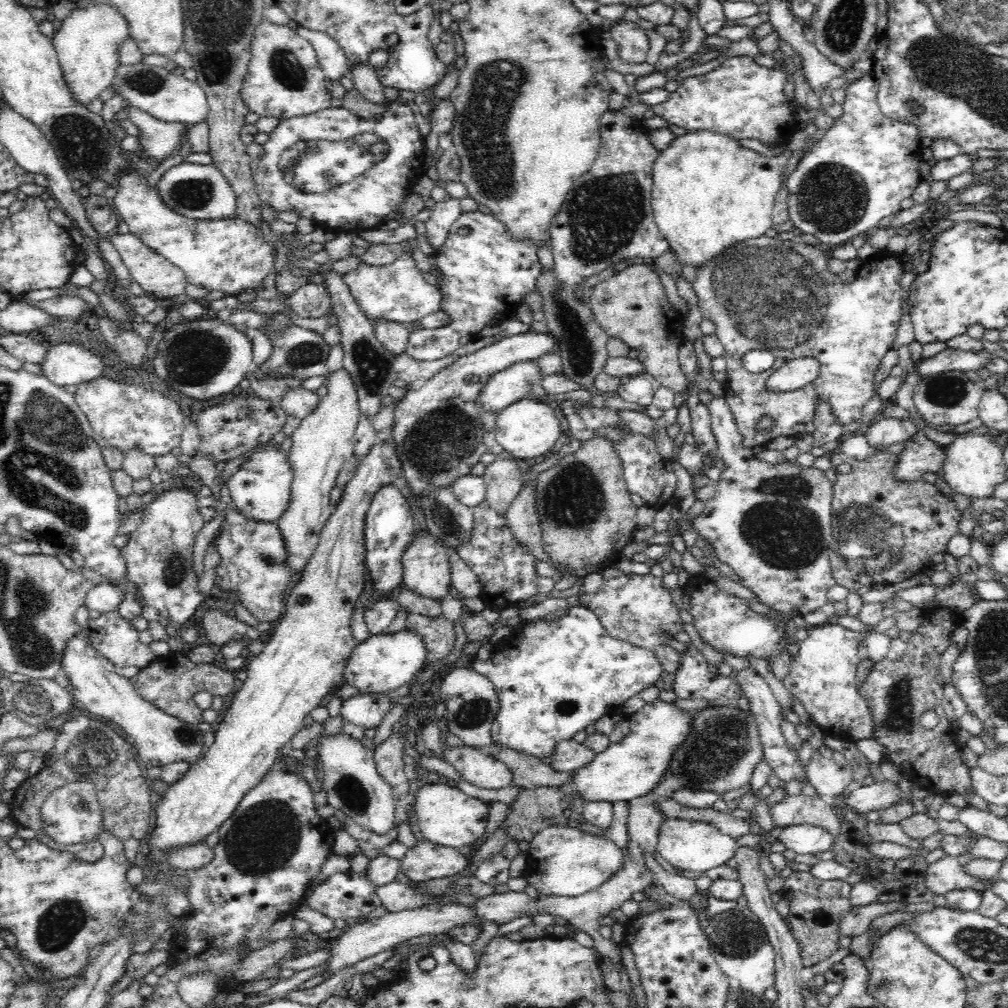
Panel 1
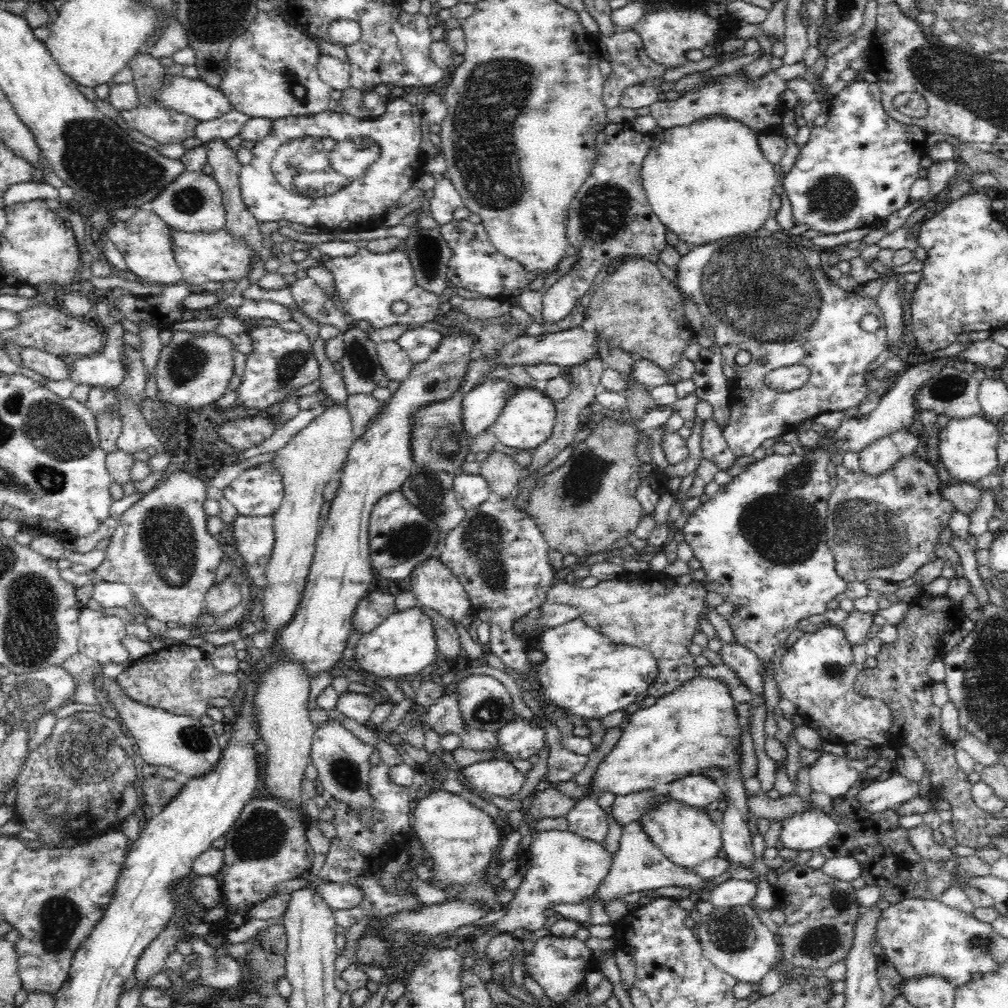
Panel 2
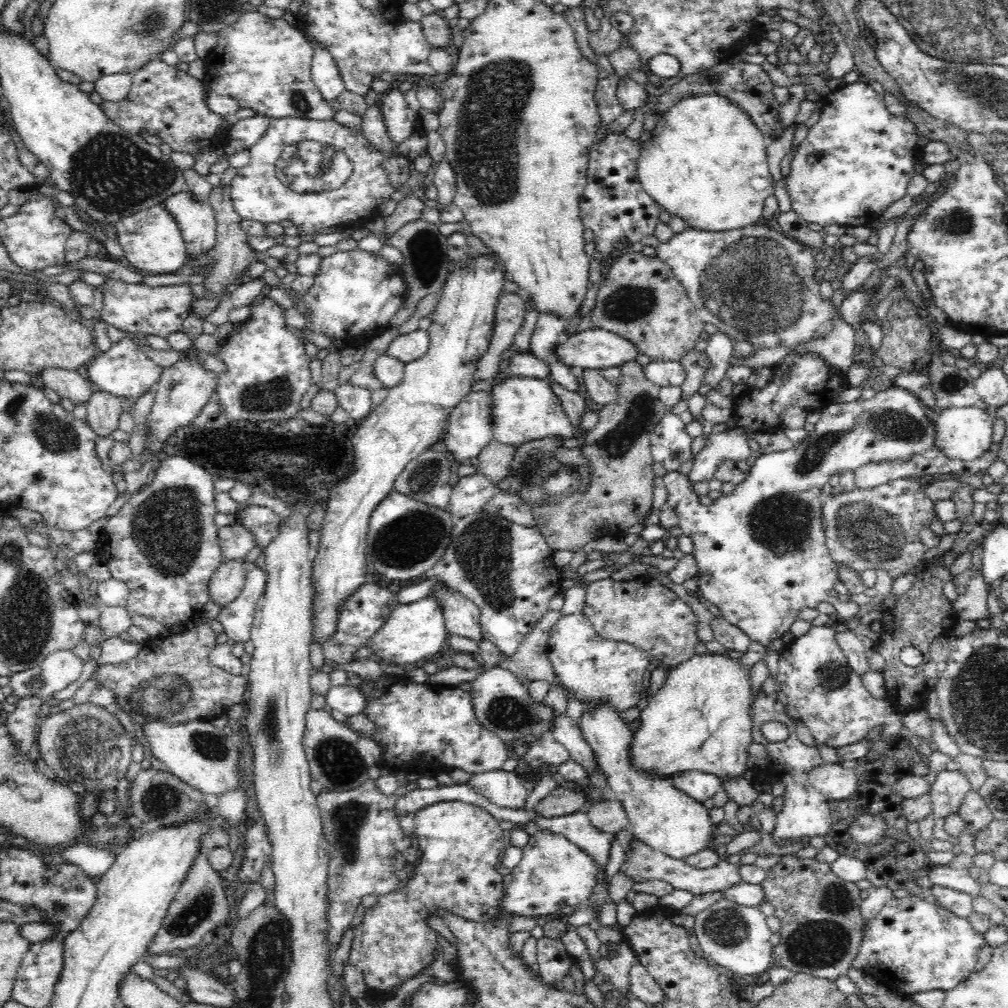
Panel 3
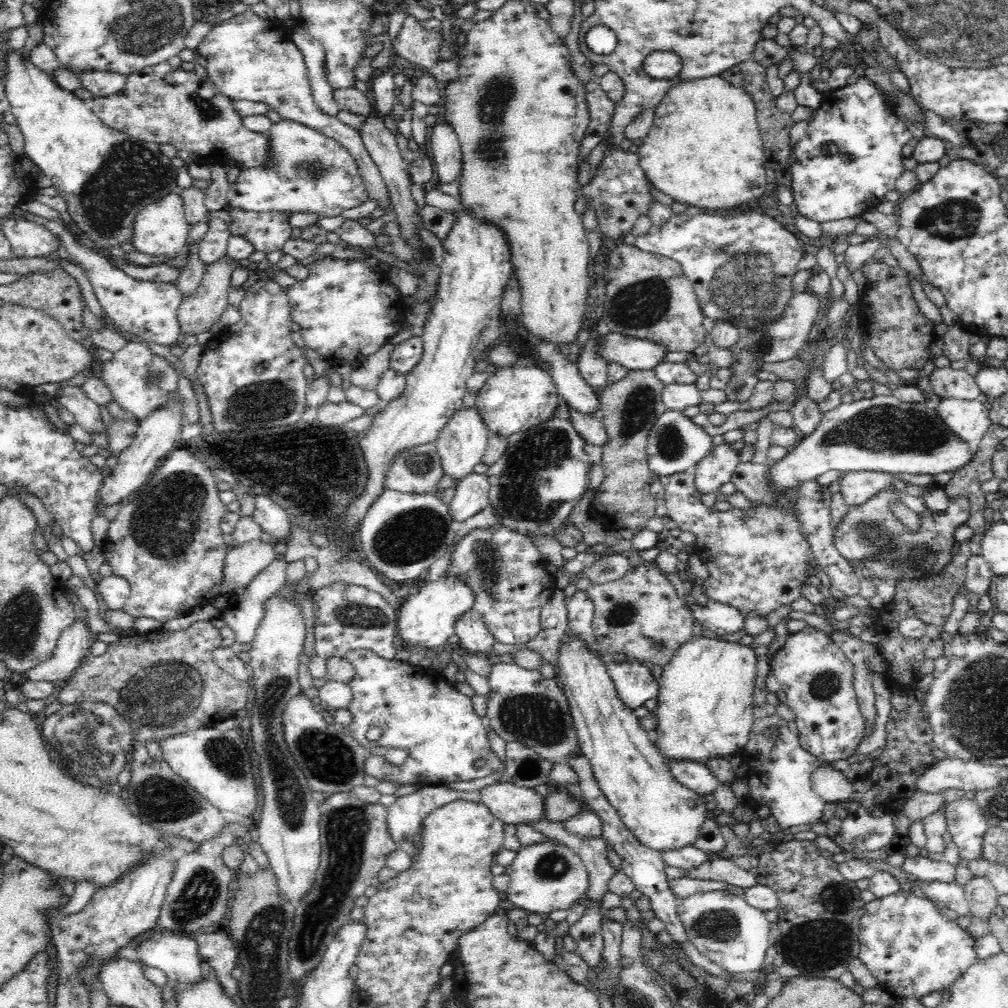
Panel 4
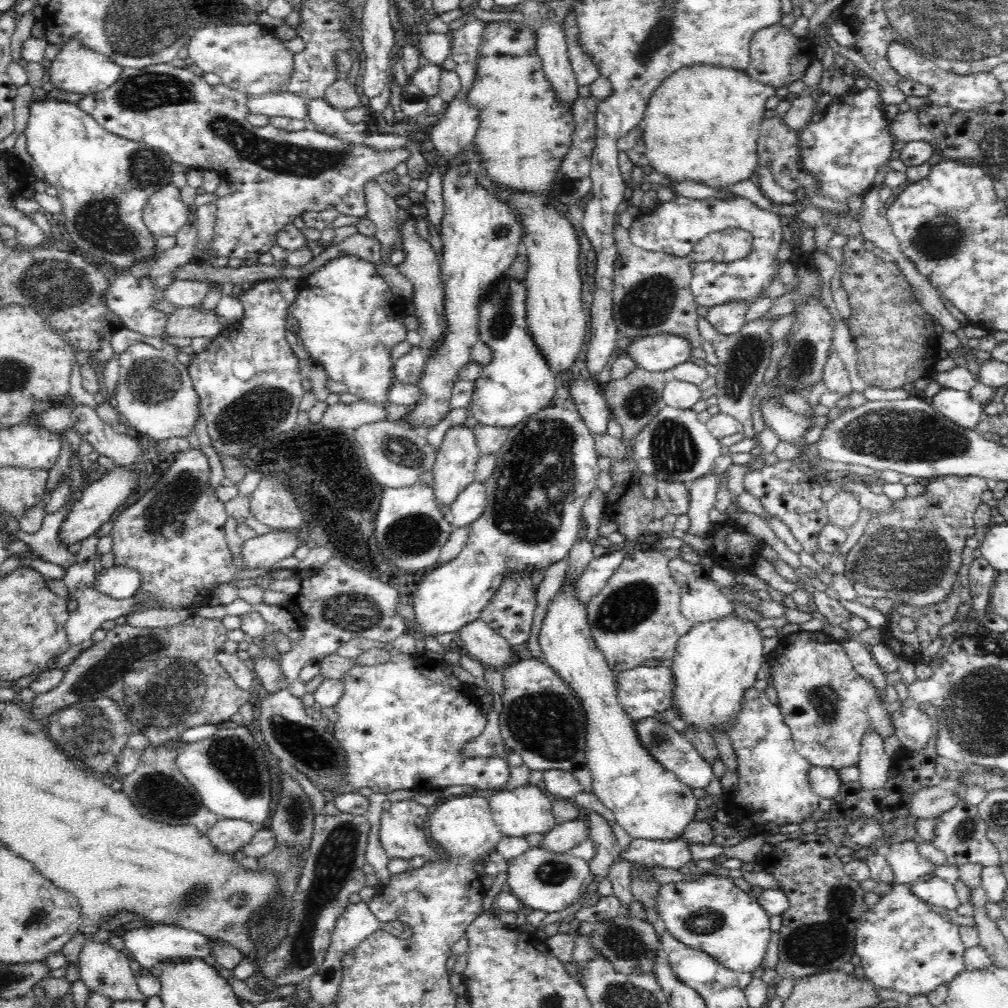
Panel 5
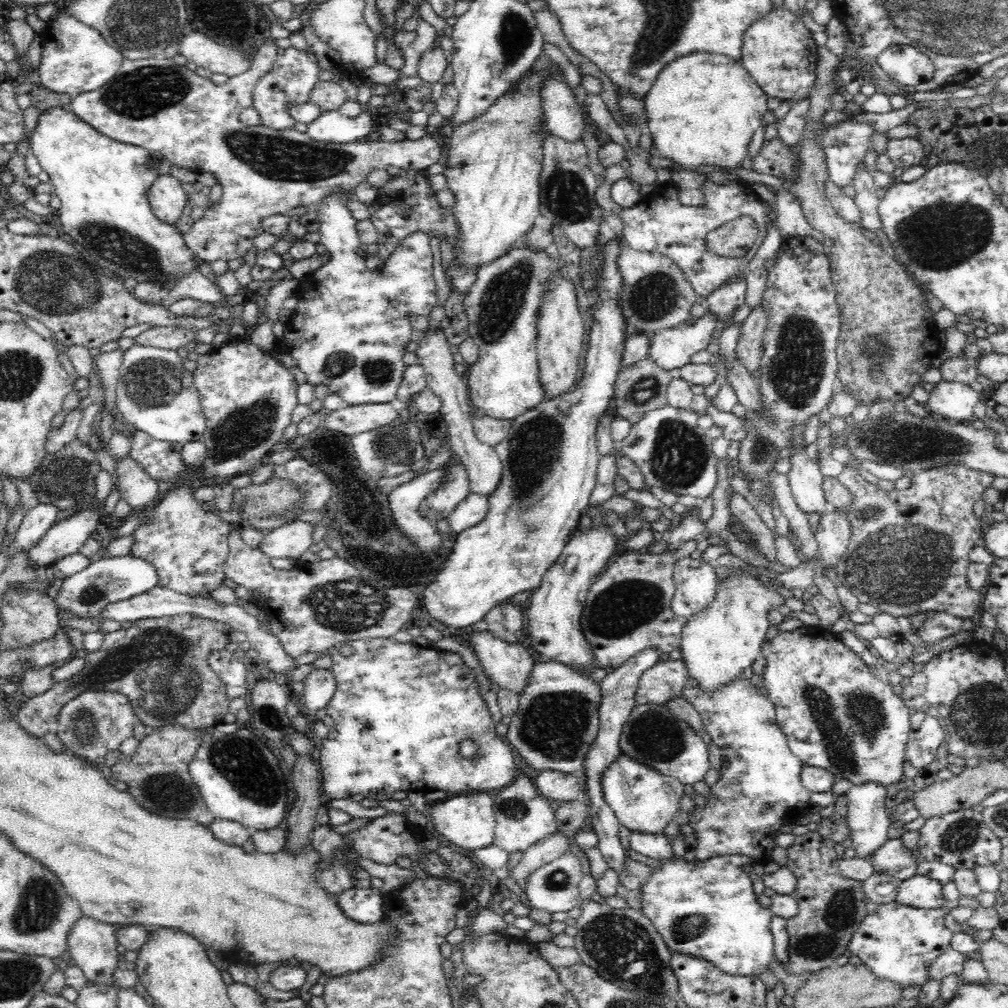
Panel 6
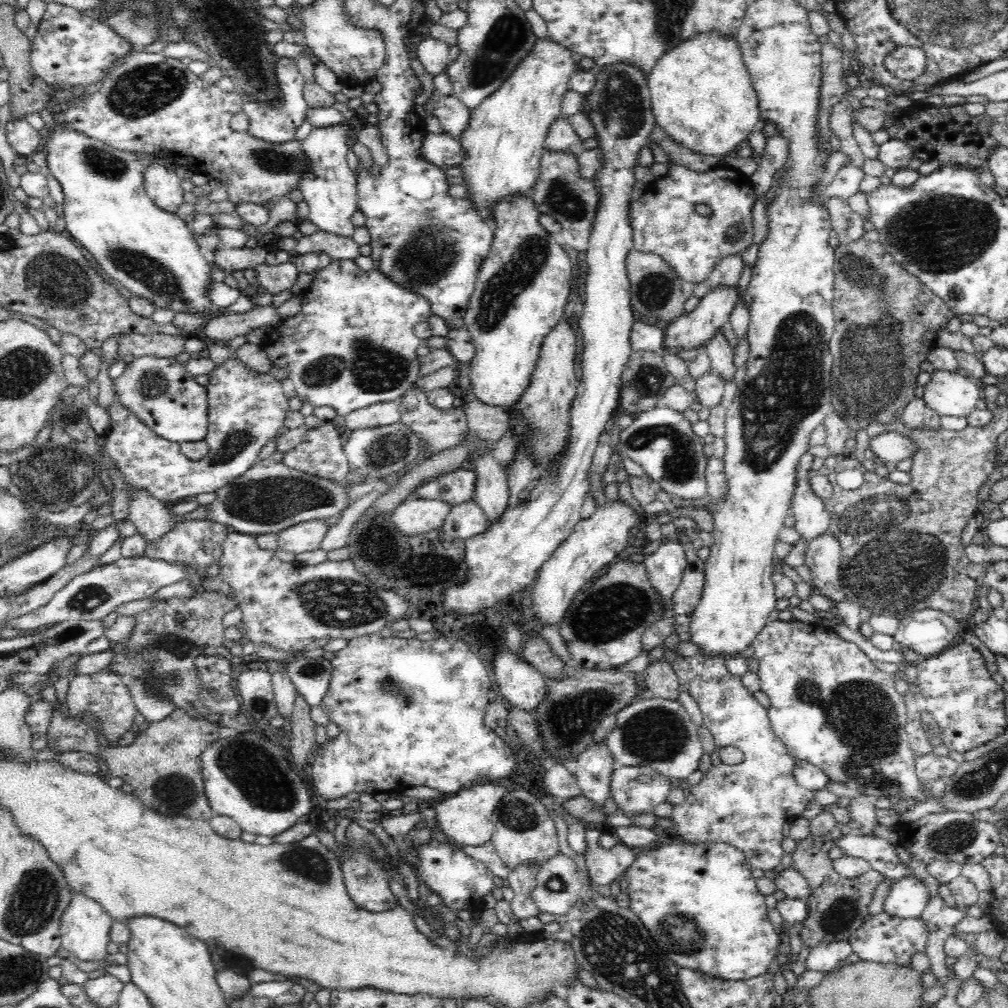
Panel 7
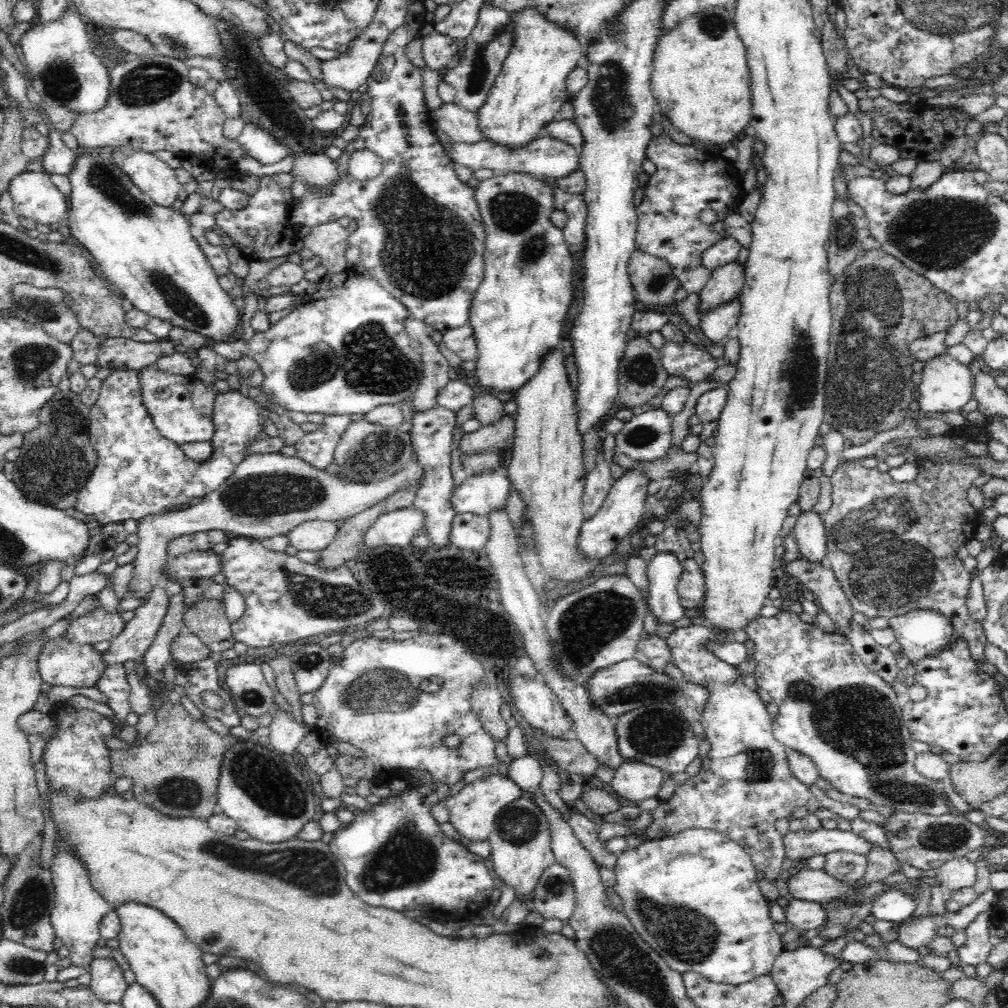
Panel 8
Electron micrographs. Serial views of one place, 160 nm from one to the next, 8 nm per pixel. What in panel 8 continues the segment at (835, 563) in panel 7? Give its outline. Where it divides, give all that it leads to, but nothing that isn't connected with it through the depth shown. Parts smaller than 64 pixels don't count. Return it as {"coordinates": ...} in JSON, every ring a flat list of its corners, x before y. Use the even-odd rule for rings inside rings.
{"coordinates":[[800,554,796,561,790,561,785,566,785,570,793,574,803,588,815,594,815,602,828,614,836,627,845,630,844,636,848,638,854,612,842,585,838,584,838,579,834,576,830,560,824,558,820,562,810,563]]}

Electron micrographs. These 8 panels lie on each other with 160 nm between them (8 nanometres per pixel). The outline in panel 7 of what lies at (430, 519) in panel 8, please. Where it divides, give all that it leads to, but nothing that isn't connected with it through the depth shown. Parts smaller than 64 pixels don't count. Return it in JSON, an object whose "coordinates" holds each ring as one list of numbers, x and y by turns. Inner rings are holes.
{"coordinates":[[416,383,414,388,406,390,406,394,399,401,401,422,406,424,419,441,427,444,427,449,434,454,457,446,464,434,469,433,466,412,462,407,452,406,446,411,440,411,428,403,427,393]]}

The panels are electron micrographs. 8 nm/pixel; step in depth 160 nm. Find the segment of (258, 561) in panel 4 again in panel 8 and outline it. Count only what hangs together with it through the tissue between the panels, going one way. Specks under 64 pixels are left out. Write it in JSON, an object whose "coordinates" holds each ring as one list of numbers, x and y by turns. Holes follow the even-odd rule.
{"coordinates":[[310,520,299,524,288,534,290,546,296,550,324,550,336,536,339,531,336,522]]}

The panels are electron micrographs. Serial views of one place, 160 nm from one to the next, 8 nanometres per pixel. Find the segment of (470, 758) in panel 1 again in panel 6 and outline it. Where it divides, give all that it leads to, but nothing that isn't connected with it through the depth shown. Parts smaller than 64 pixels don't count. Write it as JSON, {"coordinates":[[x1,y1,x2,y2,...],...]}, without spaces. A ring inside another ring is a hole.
{"coordinates":[[525,775,515,778,508,786,497,790,493,796,495,816,495,840,494,845,506,850,507,853,525,852,534,846,536,842,550,838,558,831,555,817,555,804,543,797]]}

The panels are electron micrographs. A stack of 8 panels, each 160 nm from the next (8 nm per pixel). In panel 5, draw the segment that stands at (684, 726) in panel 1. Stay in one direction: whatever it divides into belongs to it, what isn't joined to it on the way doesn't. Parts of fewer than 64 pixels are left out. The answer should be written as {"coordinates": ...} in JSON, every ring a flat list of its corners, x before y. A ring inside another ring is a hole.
{"coordinates":[[726,614,722,618,711,619,706,622,695,623,691,630,684,634,677,644,672,665,673,671,673,707,678,708,678,720,676,724,683,733,683,726,701,726,704,730,712,732,714,728,718,732,726,732,722,726,726,726,726,718,735,714,742,706,742,696,748,688,756,682,756,674,760,670,763,661,767,660,762,651,760,632,756,630,756,624,746,622,736,614]]}

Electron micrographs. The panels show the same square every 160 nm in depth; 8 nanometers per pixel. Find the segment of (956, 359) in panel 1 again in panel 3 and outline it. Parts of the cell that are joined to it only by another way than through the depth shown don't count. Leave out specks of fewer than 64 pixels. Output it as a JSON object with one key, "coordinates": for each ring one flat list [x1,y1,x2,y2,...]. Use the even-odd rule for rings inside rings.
{"coordinates":[[887,383,877,387,877,394,872,400,826,406,816,429,809,432,806,440,785,451,762,453,751,466,744,482,738,484,732,494,722,494,710,506,700,504,688,476,679,471,664,474,667,505,678,514,682,534,693,540,701,597,718,606,730,624,740,628,762,648,784,637,802,608,816,608,820,602,833,603,836,600,830,592,840,577,825,541,823,524,823,498,828,490,828,479,845,470,855,471,868,462,905,461,913,454,923,455,934,446,936,436,936,426,928,422,921,401,912,392]]}

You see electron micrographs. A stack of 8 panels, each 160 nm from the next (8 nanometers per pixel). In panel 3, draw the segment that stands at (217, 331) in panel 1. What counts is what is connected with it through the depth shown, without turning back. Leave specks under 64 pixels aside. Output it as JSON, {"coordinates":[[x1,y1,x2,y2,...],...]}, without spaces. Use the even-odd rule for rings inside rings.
{"coordinates":[[187,352,182,354,184,358,172,364,169,368,164,368,162,376,156,385,156,398,152,411,149,415,147,441,145,440,145,451,147,448,155,451,161,449,162,443,169,439,172,434,178,432,183,426,193,422,204,409,204,405,214,395,216,372,210,372,198,362,198,358,190,358]]}

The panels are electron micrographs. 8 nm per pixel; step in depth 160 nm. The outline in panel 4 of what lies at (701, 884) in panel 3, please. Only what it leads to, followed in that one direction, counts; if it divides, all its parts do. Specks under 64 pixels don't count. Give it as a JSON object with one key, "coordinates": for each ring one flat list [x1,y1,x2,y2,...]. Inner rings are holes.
{"coordinates":[[712,857,700,864,699,868,688,869,688,878,718,881,726,885,747,889,758,884,758,875,743,870,733,860]]}

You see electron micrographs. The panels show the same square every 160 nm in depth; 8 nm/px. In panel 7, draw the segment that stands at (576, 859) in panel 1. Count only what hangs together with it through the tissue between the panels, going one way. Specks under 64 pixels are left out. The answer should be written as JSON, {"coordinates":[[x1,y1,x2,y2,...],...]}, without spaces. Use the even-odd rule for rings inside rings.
{"coordinates":[[556,854,542,865,537,875,533,900,542,913,566,915,579,900,583,883,574,860]]}

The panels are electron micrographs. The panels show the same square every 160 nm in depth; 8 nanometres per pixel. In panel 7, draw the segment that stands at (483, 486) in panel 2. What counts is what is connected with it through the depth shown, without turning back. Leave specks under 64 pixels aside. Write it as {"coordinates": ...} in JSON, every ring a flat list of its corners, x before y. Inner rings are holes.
{"coordinates":[[472,500,454,505,448,512,440,531,450,539,479,535,488,528,488,517,482,508]]}

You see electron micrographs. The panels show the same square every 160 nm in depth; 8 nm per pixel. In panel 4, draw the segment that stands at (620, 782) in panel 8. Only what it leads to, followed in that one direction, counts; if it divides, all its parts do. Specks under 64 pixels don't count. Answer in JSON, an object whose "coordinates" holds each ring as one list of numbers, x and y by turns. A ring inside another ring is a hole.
{"coordinates":[[567,630,555,660,579,748,590,761,603,796,616,809,623,825,642,845,660,853,693,846,710,805,702,795,675,780,667,760,640,727,640,718,618,696,603,659]]}

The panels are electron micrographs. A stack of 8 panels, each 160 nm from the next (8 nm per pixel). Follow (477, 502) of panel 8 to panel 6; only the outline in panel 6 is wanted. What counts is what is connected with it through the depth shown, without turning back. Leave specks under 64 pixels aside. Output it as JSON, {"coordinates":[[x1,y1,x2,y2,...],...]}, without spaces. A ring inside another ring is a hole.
{"coordinates":[[442,467,430,470,426,473,414,477,409,482,404,482,400,486,396,486,393,492,390,492,390,510,396,528,402,532,412,544,416,545,421,552,434,552,442,546,442,538,439,535,437,528,429,518,422,516,419,511,422,500,430,497,430,494,436,492,447,479,447,472]]}

